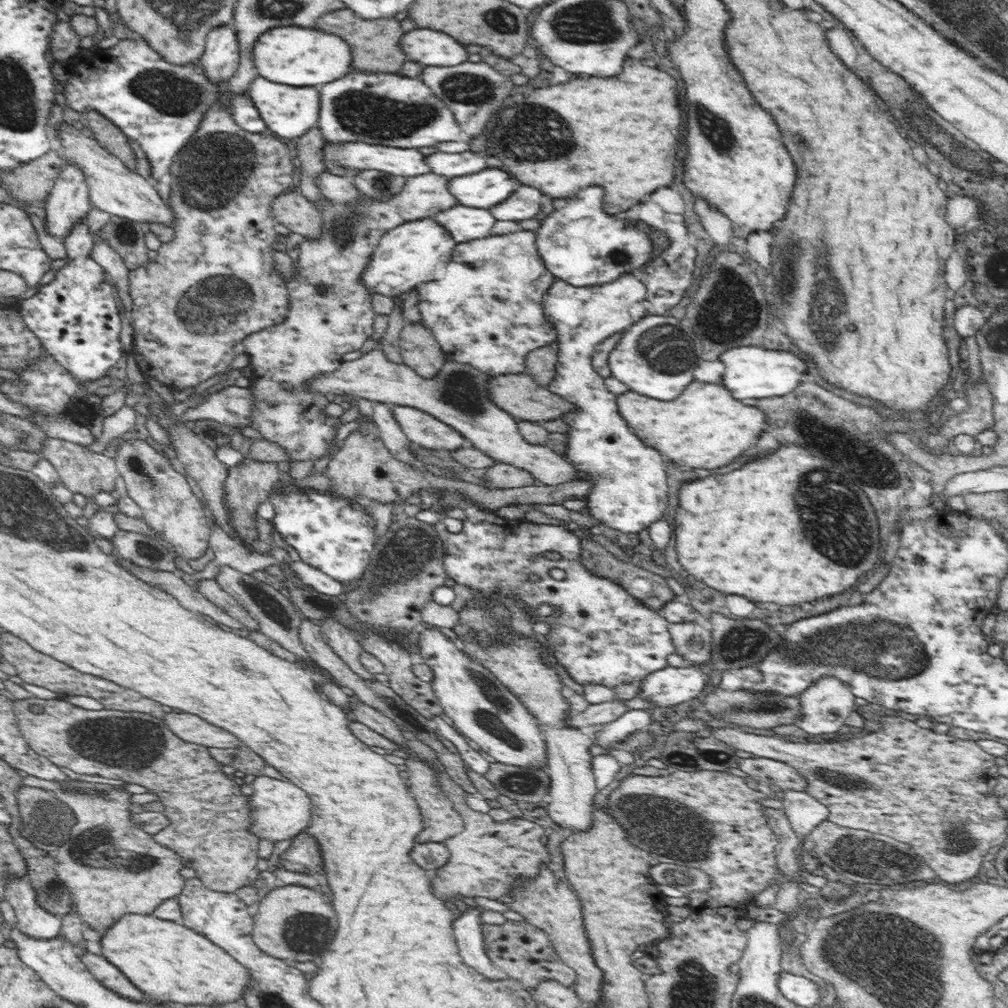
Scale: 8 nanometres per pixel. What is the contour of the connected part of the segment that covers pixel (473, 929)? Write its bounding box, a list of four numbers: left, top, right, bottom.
[454,908,509,980]

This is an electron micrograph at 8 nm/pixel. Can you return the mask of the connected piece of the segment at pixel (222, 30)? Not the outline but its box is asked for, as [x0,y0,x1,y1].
[198,24,241,82]

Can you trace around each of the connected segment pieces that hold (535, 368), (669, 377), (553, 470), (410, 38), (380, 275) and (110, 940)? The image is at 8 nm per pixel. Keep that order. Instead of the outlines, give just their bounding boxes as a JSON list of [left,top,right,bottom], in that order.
[[526,341,558,387],[609,315,701,401],[306,340,580,485],[402,30,468,67],[362,217,456,298],[102,914,250,1004]]

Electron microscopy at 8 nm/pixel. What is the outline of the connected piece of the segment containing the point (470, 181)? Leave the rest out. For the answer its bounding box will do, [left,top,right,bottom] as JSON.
[449,168,520,208]

